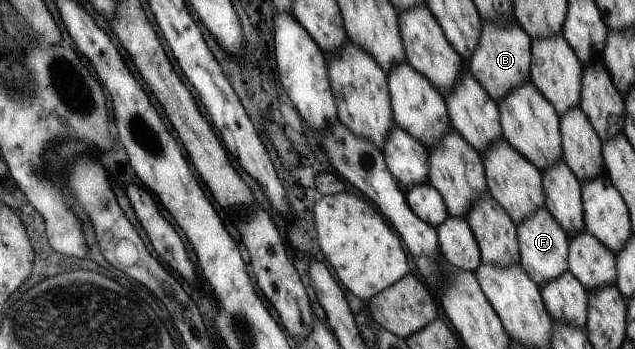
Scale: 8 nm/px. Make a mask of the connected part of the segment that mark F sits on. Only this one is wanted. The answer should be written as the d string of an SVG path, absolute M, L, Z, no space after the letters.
M545 207L535 214L529 215L523 222L517 225L520 245L520 263L525 268L530 278L536 284L545 286L555 278L559 278L570 269L568 265L570 253L570 239L562 224L551 215Z

